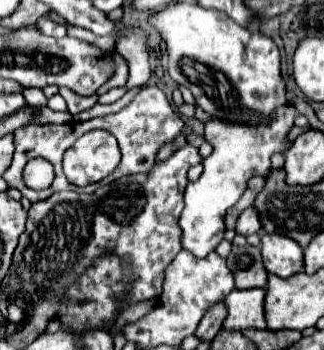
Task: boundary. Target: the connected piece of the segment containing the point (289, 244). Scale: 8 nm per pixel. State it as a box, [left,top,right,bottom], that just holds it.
[262,234,304,278]

